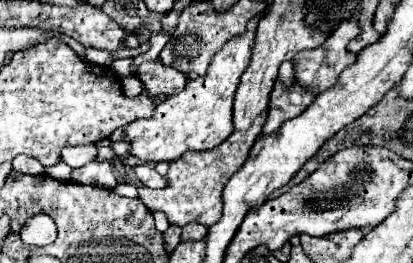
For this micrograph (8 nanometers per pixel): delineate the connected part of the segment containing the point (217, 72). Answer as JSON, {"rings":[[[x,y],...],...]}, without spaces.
{"rings":[[[261,16],[251,18],[247,24],[247,30],[233,40],[229,40],[211,60],[211,66],[205,76],[197,76],[187,82],[183,92],[177,96],[165,98],[155,110],[151,118],[135,120],[133,124],[121,126],[117,132],[113,132],[109,138],[115,140],[127,140],[131,142],[129,154],[145,160],[145,162],[159,162],[159,160],[175,160],[187,150],[209,150],[213,146],[219,146],[229,134],[233,132],[233,120],[231,120],[231,106],[233,106],[233,94],[239,84],[241,74],[247,70],[253,46],[255,46],[255,30]]]}

